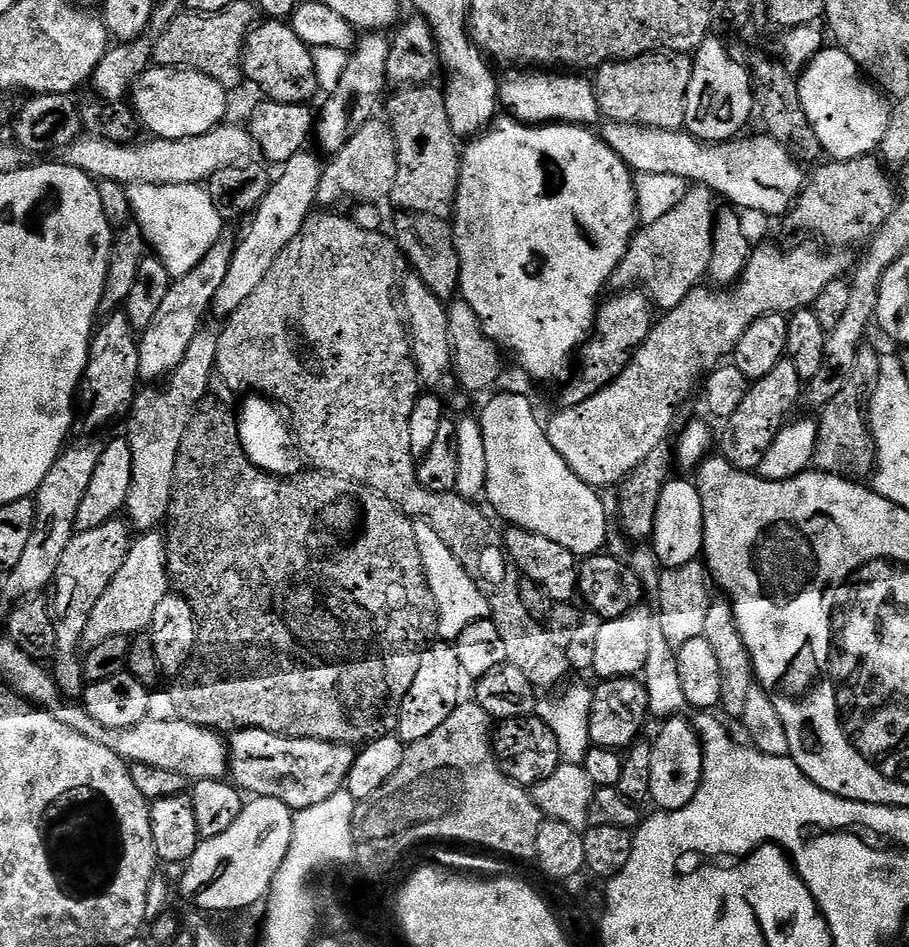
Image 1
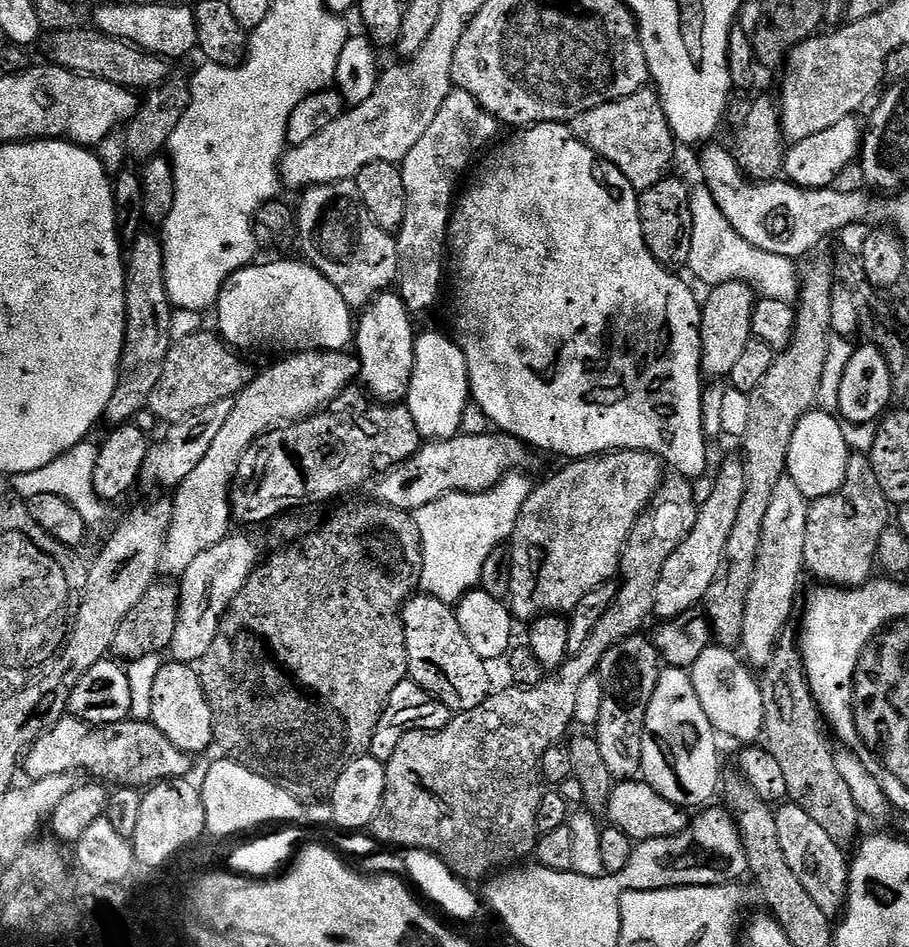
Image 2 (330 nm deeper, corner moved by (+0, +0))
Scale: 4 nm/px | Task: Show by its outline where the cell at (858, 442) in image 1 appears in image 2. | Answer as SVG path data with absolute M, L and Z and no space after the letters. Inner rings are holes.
M852 454L846 466L845 482L836 493L811 501L806 518L806 546L804 566L809 573L817 576L817 581L838 588L859 588L873 579L876 568L876 551L882 534L890 527L888 520L890 502L884 496L882 486L878 486L878 474L874 474L871 459L864 454Z

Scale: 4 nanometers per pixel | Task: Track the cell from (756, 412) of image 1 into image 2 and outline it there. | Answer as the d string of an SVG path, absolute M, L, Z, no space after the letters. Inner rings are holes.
M743 459L728 460L716 472L716 481L712 484L712 493L708 497L703 497L702 503L696 510L696 521L694 530L666 558L666 566L662 566L662 578L658 578L658 590L654 590L654 606L656 607L655 615L661 621L679 620L682 614L686 614L692 608L703 605L704 596L710 590L710 586L720 575L725 563L724 555L726 554L726 542L730 542L730 530L734 530L734 522L738 519L738 509L742 507L742 494L746 492L746 470L744 469Z

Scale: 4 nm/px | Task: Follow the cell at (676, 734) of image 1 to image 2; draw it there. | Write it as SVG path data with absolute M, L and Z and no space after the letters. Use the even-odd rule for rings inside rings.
M665 667L644 715L640 763L643 779L658 790L662 798L685 810L700 810L711 805L715 796L717 799L722 784L716 740L718 733L710 718L706 718L706 710L702 710L698 694L694 694L691 675L683 668Z

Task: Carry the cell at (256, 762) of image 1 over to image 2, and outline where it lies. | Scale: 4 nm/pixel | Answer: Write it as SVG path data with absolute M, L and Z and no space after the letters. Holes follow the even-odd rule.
M65 714L53 728L32 743L22 761L22 772L28 775L29 781L93 772L96 775L93 777L117 780L115 783L120 786L151 786L162 780L187 777L192 764L193 757L174 746L162 730L147 720L129 718L113 724L91 724Z

